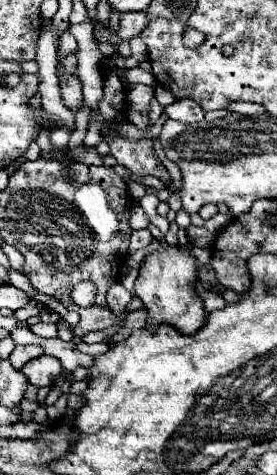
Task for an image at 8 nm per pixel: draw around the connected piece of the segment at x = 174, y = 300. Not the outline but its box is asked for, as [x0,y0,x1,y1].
[134,246,206,334]

